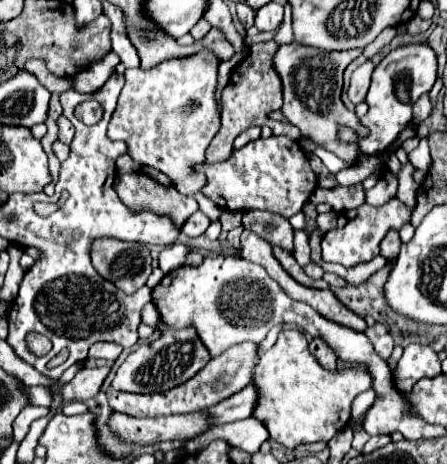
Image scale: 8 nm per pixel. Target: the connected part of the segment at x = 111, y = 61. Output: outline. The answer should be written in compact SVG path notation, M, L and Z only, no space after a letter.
M110 51L100 63L84 69L82 73L70 77L72 81L72 89L76 89L78 93L92 93L92 91L98 91L102 87L102 83L106 83L108 79L108 73L114 71L114 67L120 63L120 57Z

